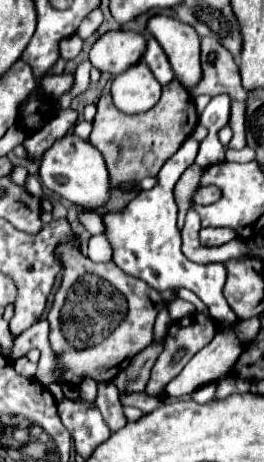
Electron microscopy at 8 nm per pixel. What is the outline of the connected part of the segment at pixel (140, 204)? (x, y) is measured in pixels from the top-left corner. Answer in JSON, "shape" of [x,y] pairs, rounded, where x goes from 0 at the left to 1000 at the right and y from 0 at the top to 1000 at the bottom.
{"shape":[[[708,299],[670,325],[670,333],[655,333],[655,342],[640,342],[610,364],[610,372],[595,377],[587,407],[527,416],[519,429],[504,429],[458,463],[405,463],[390,472],[405,489],[405,519],[428,532],[428,563],[443,563],[443,571],[458,571],[458,580],[481,593],[534,602],[595,632],[625,632],[678,619],[716,623],[784,658],[799,684],[830,701],[883,706],[898,688],[837,632],[852,615],[852,576],[822,567],[761,576],[716,567],[686,545],[686,502],[670,494],[670,442],[655,429],[655,403],[670,398],[686,377],[739,351],[746,329],[754,329],[754,303]]]}

